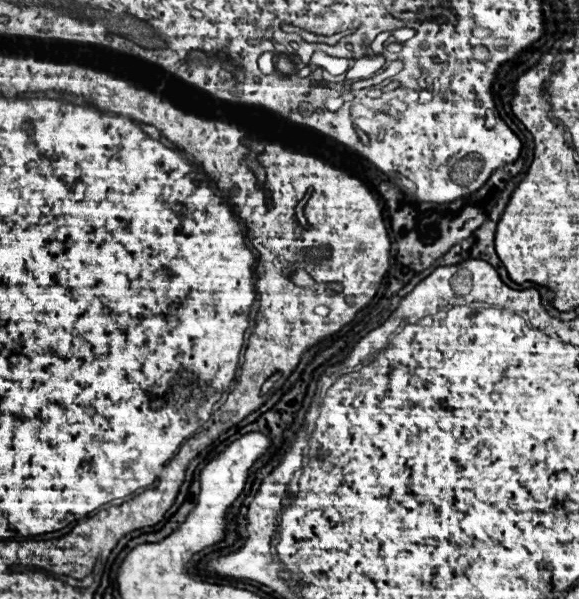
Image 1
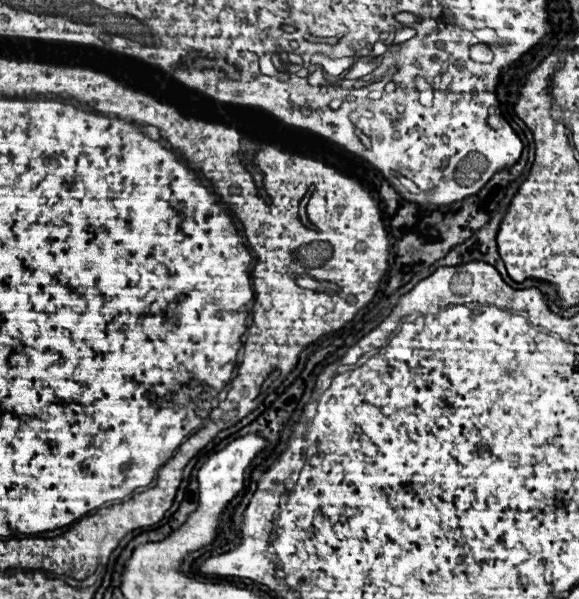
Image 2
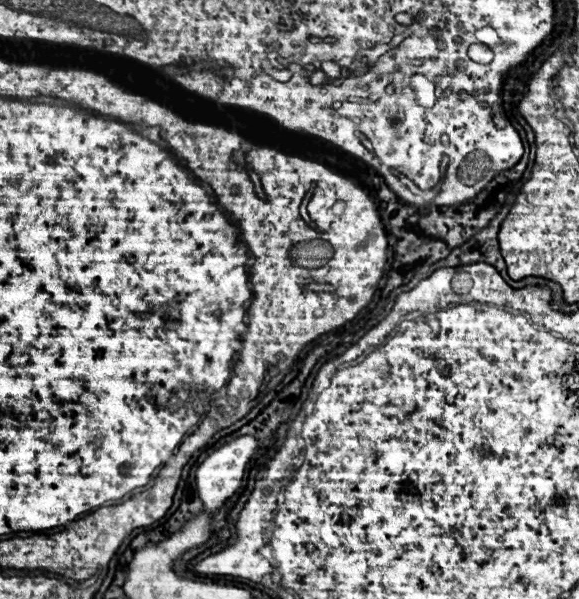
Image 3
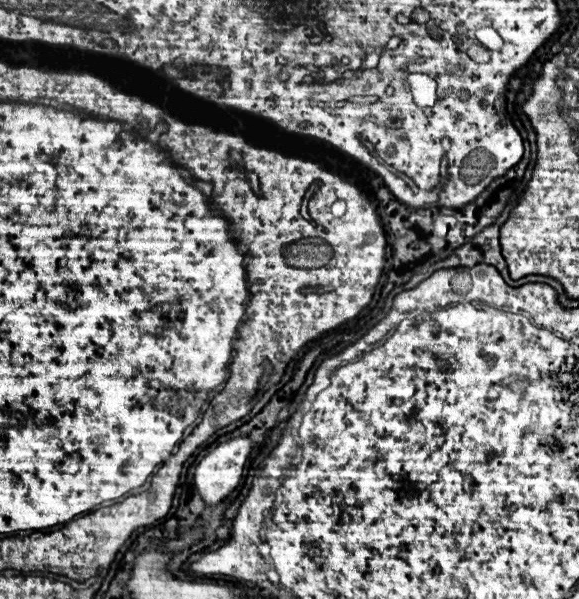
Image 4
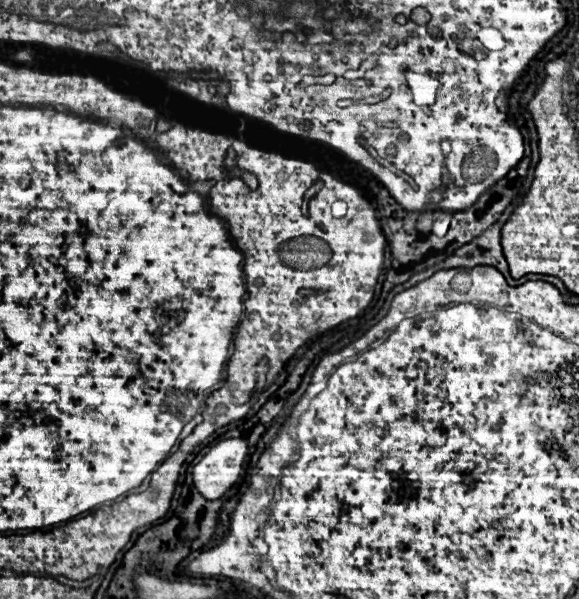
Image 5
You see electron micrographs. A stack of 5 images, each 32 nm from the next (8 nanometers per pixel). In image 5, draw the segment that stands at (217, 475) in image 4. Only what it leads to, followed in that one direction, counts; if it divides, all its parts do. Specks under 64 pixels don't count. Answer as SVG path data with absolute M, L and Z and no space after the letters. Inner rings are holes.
M230 438L212 446L194 466L194 486L206 500L222 498L242 477L250 453L246 438Z

